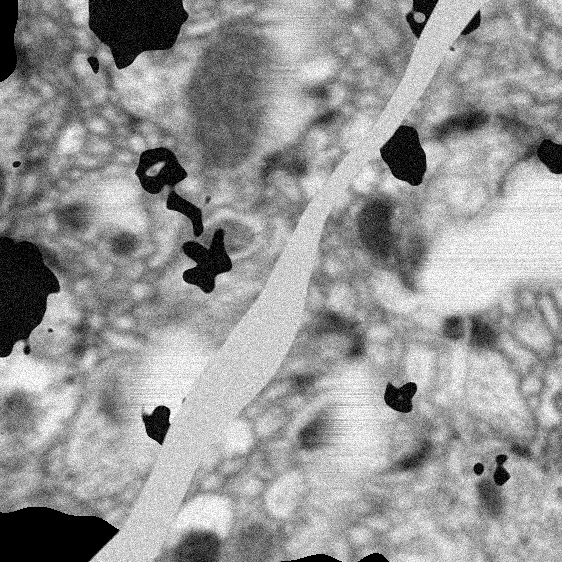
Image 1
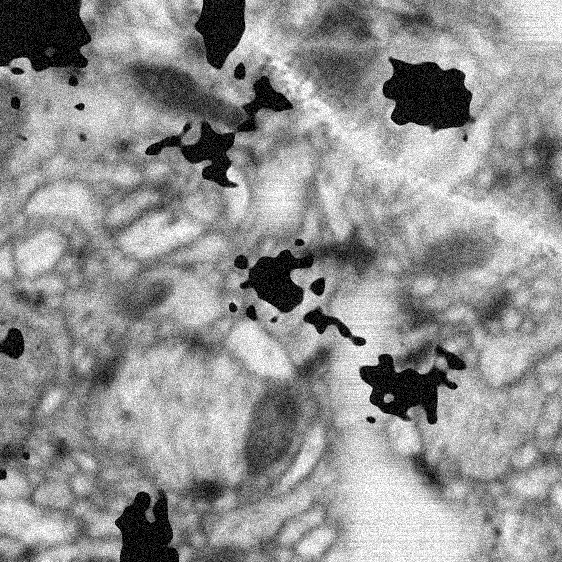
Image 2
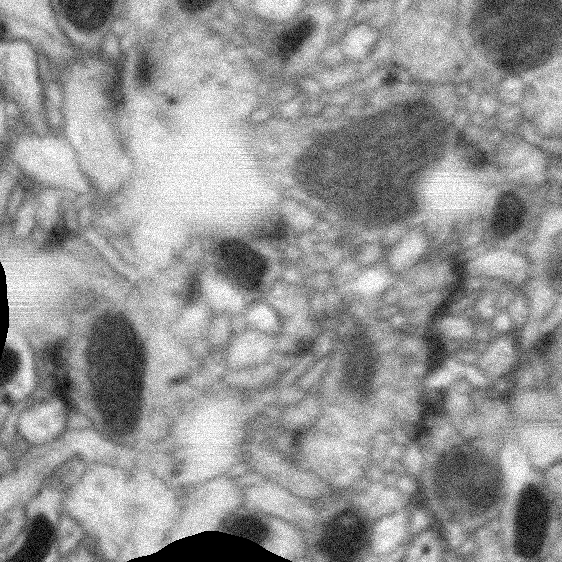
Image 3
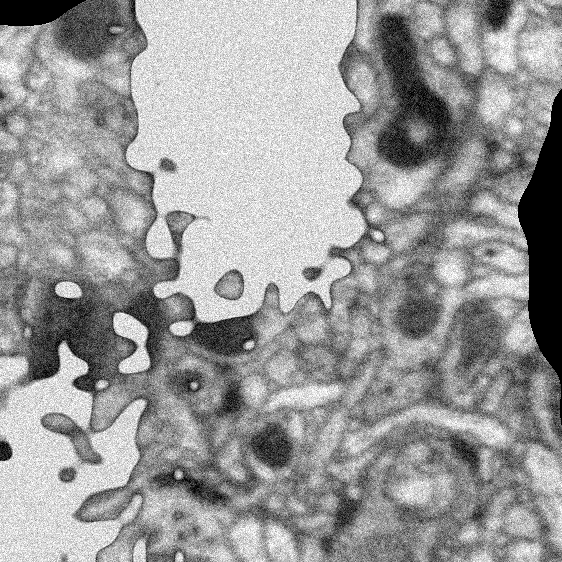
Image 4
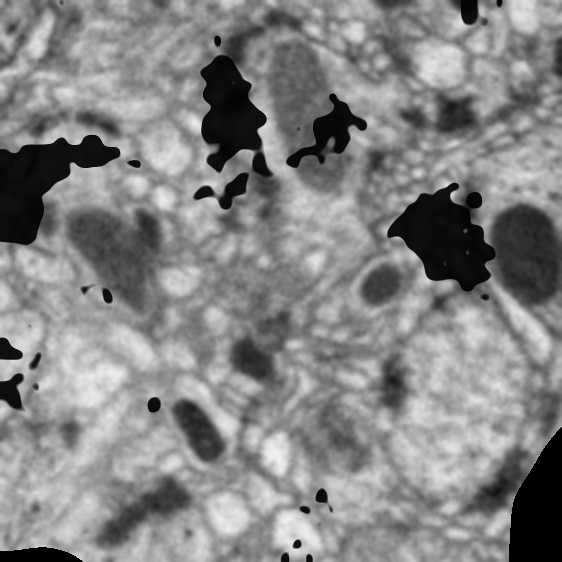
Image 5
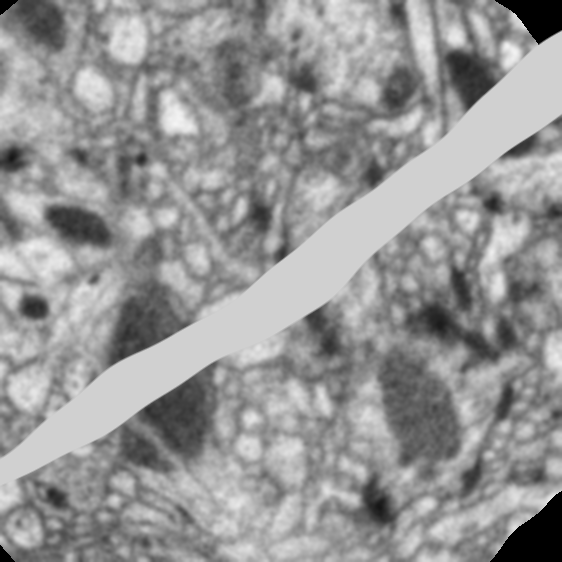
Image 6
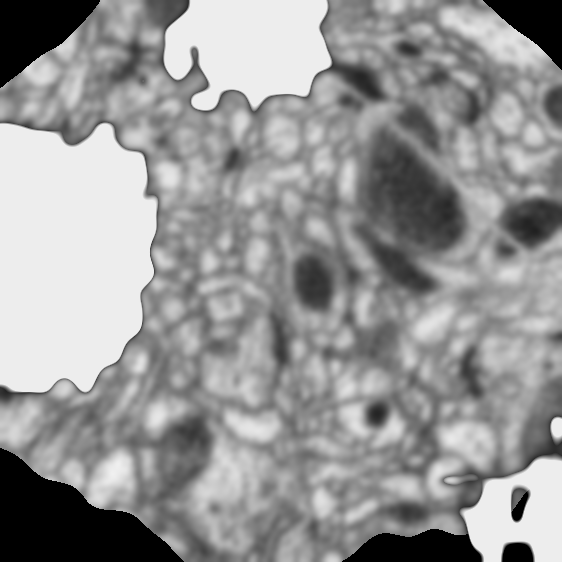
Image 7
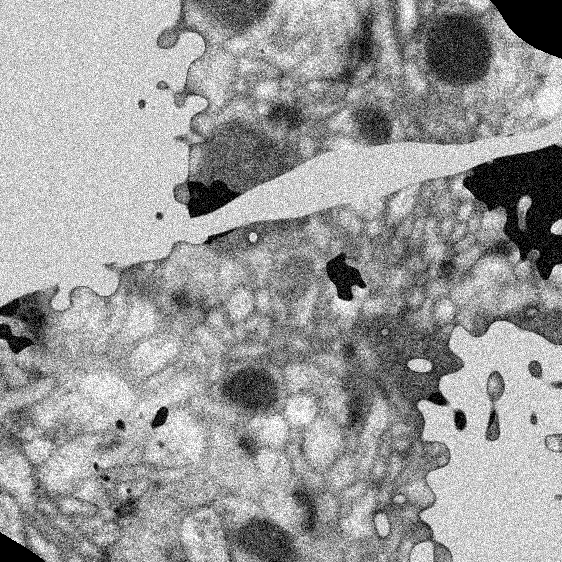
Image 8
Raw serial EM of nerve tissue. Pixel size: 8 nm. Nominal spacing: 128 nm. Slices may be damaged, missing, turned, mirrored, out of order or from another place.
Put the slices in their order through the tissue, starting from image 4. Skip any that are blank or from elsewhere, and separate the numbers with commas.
4, 7, 2, 6, 5, 1, 8, 3

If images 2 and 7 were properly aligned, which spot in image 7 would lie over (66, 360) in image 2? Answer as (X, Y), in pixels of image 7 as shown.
(342, 543)

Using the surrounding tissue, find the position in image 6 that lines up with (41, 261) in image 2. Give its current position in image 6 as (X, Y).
(132, 41)

